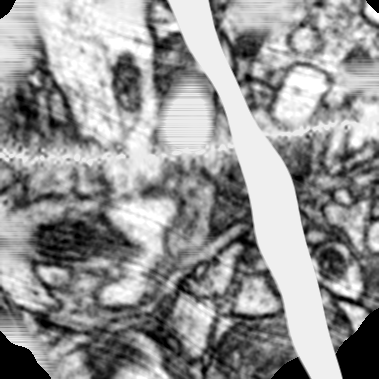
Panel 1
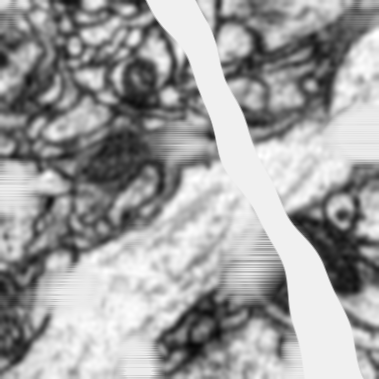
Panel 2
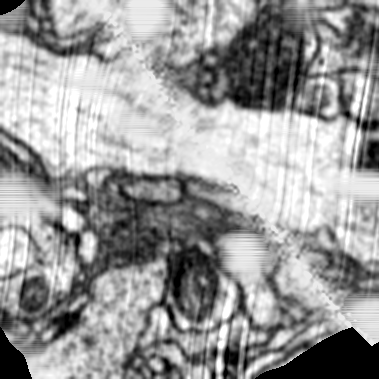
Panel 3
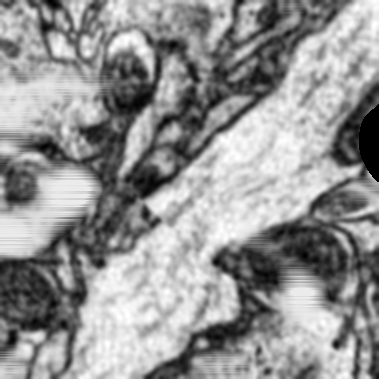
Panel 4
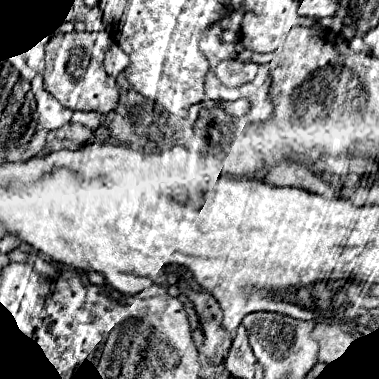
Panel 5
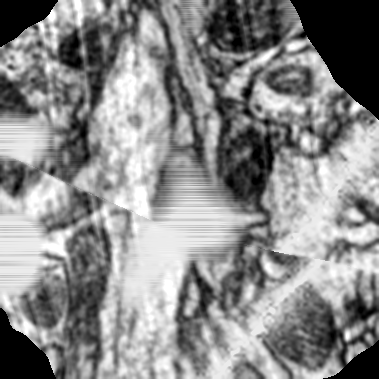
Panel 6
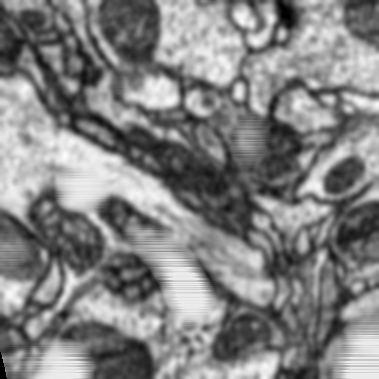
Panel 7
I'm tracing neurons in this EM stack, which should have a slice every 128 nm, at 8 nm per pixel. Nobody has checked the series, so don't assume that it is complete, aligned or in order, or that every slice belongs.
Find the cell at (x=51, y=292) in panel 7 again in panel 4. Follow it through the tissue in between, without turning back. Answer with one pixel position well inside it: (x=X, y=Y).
(x=370, y=233)

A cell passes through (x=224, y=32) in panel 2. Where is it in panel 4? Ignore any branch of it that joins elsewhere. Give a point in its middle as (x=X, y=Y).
(x=268, y=2)

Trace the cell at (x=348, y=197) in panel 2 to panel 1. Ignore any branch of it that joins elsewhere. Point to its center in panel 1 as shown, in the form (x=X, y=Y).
(x=53, y=275)

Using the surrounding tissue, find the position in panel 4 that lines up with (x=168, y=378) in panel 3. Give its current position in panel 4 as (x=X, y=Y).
(x=78, y=12)

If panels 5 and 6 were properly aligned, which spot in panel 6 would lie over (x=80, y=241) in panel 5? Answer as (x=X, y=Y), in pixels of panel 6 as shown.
(x=124, y=79)

